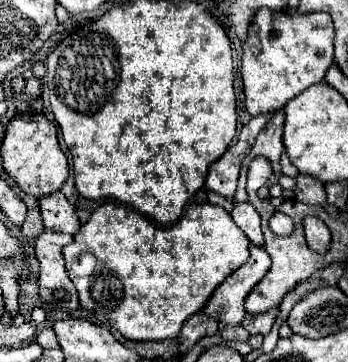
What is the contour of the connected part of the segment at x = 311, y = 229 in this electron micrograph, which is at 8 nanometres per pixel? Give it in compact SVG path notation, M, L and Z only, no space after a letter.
M304 218L304 232L308 238L308 244L316 252L326 252L330 244L330 230L320 218Z

